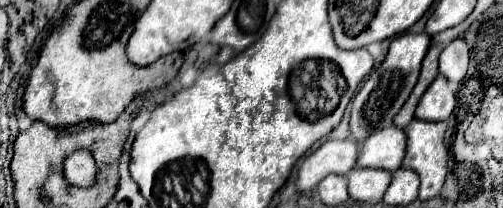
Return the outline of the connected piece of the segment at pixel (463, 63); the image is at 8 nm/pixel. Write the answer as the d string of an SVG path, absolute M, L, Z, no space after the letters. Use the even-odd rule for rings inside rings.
M455 38L439 56L439 72L451 80L461 82L469 66L469 48L463 38Z

